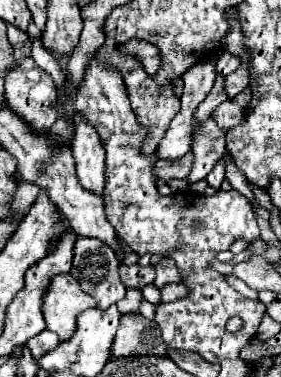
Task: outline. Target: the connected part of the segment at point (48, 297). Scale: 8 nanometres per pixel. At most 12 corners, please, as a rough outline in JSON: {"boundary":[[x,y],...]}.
{"boundary":[[56,274],[42,298],[46,328],[64,342],[94,308],[72,274]]}

